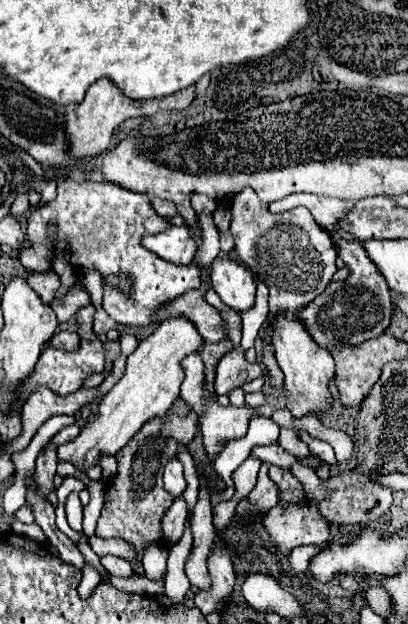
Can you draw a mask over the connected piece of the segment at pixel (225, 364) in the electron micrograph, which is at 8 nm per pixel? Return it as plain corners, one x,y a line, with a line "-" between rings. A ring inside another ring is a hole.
233,348
227,356
223,356
215,370
215,392
227,394
233,388
239,388
247,380
261,378
261,366
249,364
243,356
243,348

